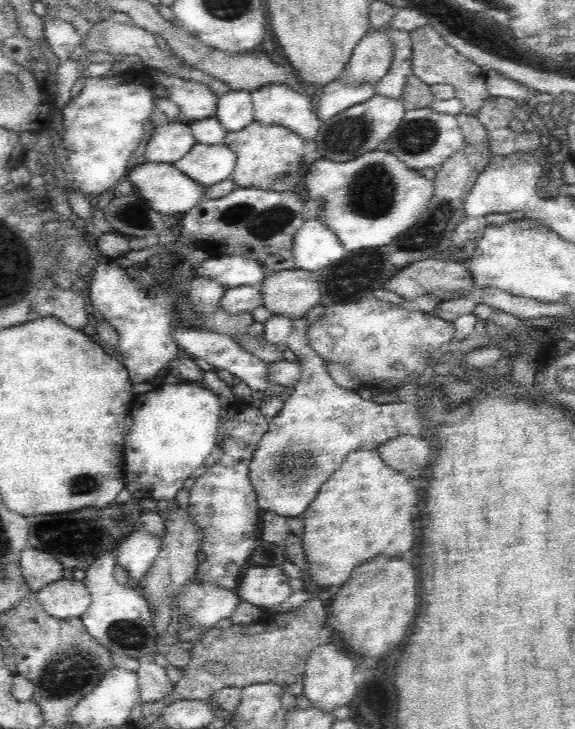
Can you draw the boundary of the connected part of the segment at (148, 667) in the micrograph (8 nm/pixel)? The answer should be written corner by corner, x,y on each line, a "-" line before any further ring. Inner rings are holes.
154,653
137,657
139,667
135,670
138,677
138,696
140,703
153,703
163,699
173,689
166,669
154,663

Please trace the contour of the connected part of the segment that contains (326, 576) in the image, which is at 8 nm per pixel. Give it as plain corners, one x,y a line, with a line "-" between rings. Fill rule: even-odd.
376,450
350,452
344,464
330,476
330,480
320,488
318,496
303,512
302,544
310,580
318,586
342,586
348,580
350,572
356,566
360,566
362,560
374,556
400,556
408,552
416,538
412,526
412,510
416,506
418,506
416,488
408,482
404,474
398,474
388,466
384,468
384,460
380,460
380,454

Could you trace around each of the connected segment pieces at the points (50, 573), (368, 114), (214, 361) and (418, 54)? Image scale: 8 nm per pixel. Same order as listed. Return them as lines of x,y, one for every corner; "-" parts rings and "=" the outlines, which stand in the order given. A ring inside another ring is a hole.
28,546
21,552
19,564
29,590
36,593
47,584
60,580
64,572
52,554
=
376,94
370,100
350,106
330,120
322,122
322,126
318,128
318,138
316,138
317,150
320,150
324,158
333,161
352,160
364,152
376,150
378,144
386,142
400,126
405,111
402,100
=
189,328
175,329
173,332
174,340
180,346
180,349
186,351
195,359
204,359
212,364
214,370
220,368
231,372
234,376
241,378
252,390
263,392
271,388
270,379
268,379
268,363
258,359
255,355
239,346
235,339
226,334
210,330
=
427,22
424,26
412,30
410,41
412,41
412,72
430,86
440,83
452,86
456,94
455,98
463,104
462,112
476,115
482,103
489,98
485,71
450,46
431,23

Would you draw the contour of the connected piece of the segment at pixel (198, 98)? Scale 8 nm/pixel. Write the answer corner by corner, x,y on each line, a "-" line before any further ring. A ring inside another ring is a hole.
164,74
160,78
169,99
180,108
183,121
192,122
214,117
219,97
208,85

